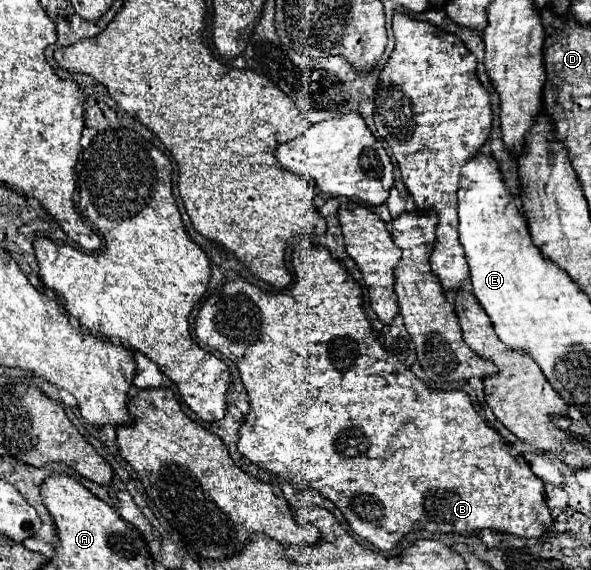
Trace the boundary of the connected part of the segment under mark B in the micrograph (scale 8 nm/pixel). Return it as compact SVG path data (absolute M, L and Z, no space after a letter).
M311 246L299 252L293 252L293 272L297 274L297 284L287 294L265 292L255 288L243 278L233 278L231 282L219 286L203 302L197 314L197 322L195 322L197 338L237 366L251 402L251 412L245 416L245 422L239 428L239 436L241 436L237 442L239 452L245 458L249 458L251 464L267 470L271 476L277 476L295 488L301 488L301 486L315 488L321 496L331 500L343 512L343 516L347 518L355 534L371 542L381 552L391 552L413 530L427 530L427 532L439 532L439 534L465 534L465 536L477 536L481 530L493 530L493 532L507 532L523 538L541 538L547 532L547 528L553 526L553 518L545 500L543 480L531 472L529 464L523 458L519 460L511 444L507 444L493 428L489 428L481 420L469 396L461 390L439 392L425 386L409 368L405 368L393 354L389 354L377 342L377 338L371 332L371 324L363 312L361 288L329 256L329 252L323 246Z

